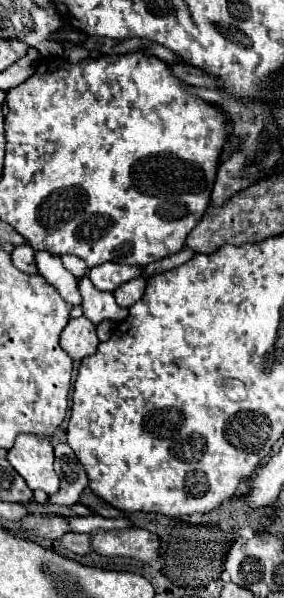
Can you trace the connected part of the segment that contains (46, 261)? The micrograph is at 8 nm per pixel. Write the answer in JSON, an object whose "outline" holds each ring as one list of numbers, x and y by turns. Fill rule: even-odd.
{"outline":[[37,252,35,262,39,268,39,274,61,294,61,298,67,304,71,306,81,304,81,296,77,290,77,278,61,264,59,256,53,256,49,252]]}

